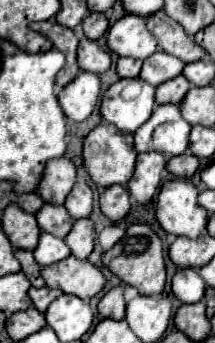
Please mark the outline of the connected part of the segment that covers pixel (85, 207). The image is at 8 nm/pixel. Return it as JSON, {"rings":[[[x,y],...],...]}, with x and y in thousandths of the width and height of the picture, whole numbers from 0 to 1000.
{"rings":[[[372,531],[335,548],[298,601],[326,618],[326,630],[344,641],[363,641],[363,636],[409,636],[428,624],[428,589],[437,589],[437,566],[428,566],[419,542],[400,531]]]}

